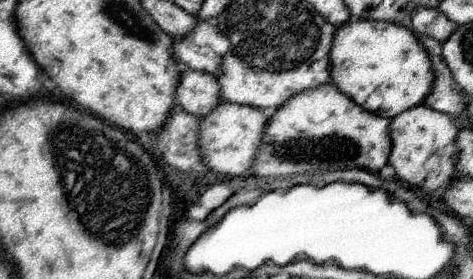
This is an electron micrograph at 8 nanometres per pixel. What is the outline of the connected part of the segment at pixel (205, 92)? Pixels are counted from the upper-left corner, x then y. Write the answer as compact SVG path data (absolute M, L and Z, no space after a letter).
M183 67L181 71L181 83L177 88L177 97L175 99L178 108L185 110L197 118L210 115L215 108L218 108L225 101L221 95L221 85L218 79L214 78L211 74L186 67Z

